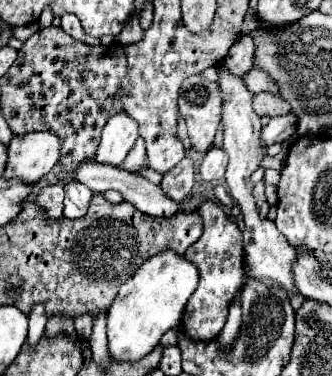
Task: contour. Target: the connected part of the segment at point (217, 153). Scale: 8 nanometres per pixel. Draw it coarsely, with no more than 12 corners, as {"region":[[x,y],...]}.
{"region":[[209,149],[201,167],[205,181],[223,179],[227,169],[227,153]]}

